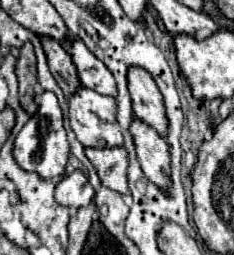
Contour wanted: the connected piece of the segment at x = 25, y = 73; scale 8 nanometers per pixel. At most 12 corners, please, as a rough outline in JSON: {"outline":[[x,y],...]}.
{"outline":[[30,42],[20,48],[16,78],[20,104],[36,112],[36,58]]}

